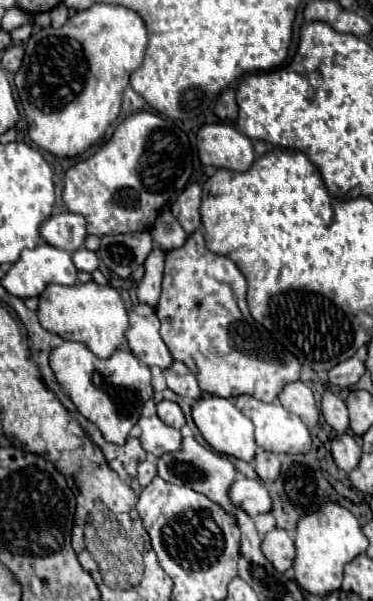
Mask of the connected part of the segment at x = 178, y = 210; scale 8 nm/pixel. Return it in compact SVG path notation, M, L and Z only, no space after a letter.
M189 184L171 206L173 216L179 220L179 224L187 234L193 234L195 230L201 228L199 204L201 204L201 186Z

